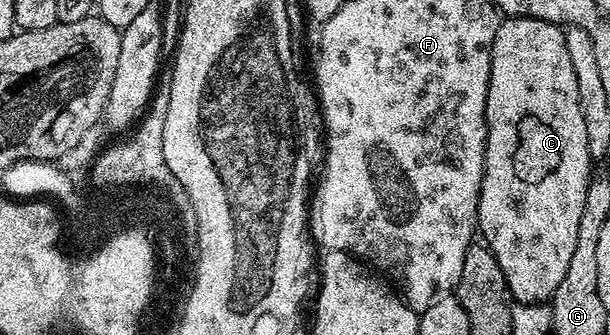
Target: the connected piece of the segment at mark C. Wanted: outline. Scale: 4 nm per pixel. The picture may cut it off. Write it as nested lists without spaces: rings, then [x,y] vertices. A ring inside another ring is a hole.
[[[509,16],[501,19],[498,34],[494,34],[492,43],[492,61],[490,62],[490,86],[486,98],[486,154],[484,155],[484,173],[478,202],[479,235],[483,243],[494,254],[498,266],[502,266],[508,283],[511,299],[525,304],[538,304],[551,301],[556,293],[558,282],[566,276],[570,257],[574,254],[574,245],[578,242],[578,221],[582,219],[582,206],[586,202],[588,182],[594,175],[594,161],[586,146],[586,125],[582,123],[582,114],[578,110],[578,81],[574,78],[574,62],[570,62],[570,53],[566,50],[565,29],[558,24],[551,24],[533,16]]]

